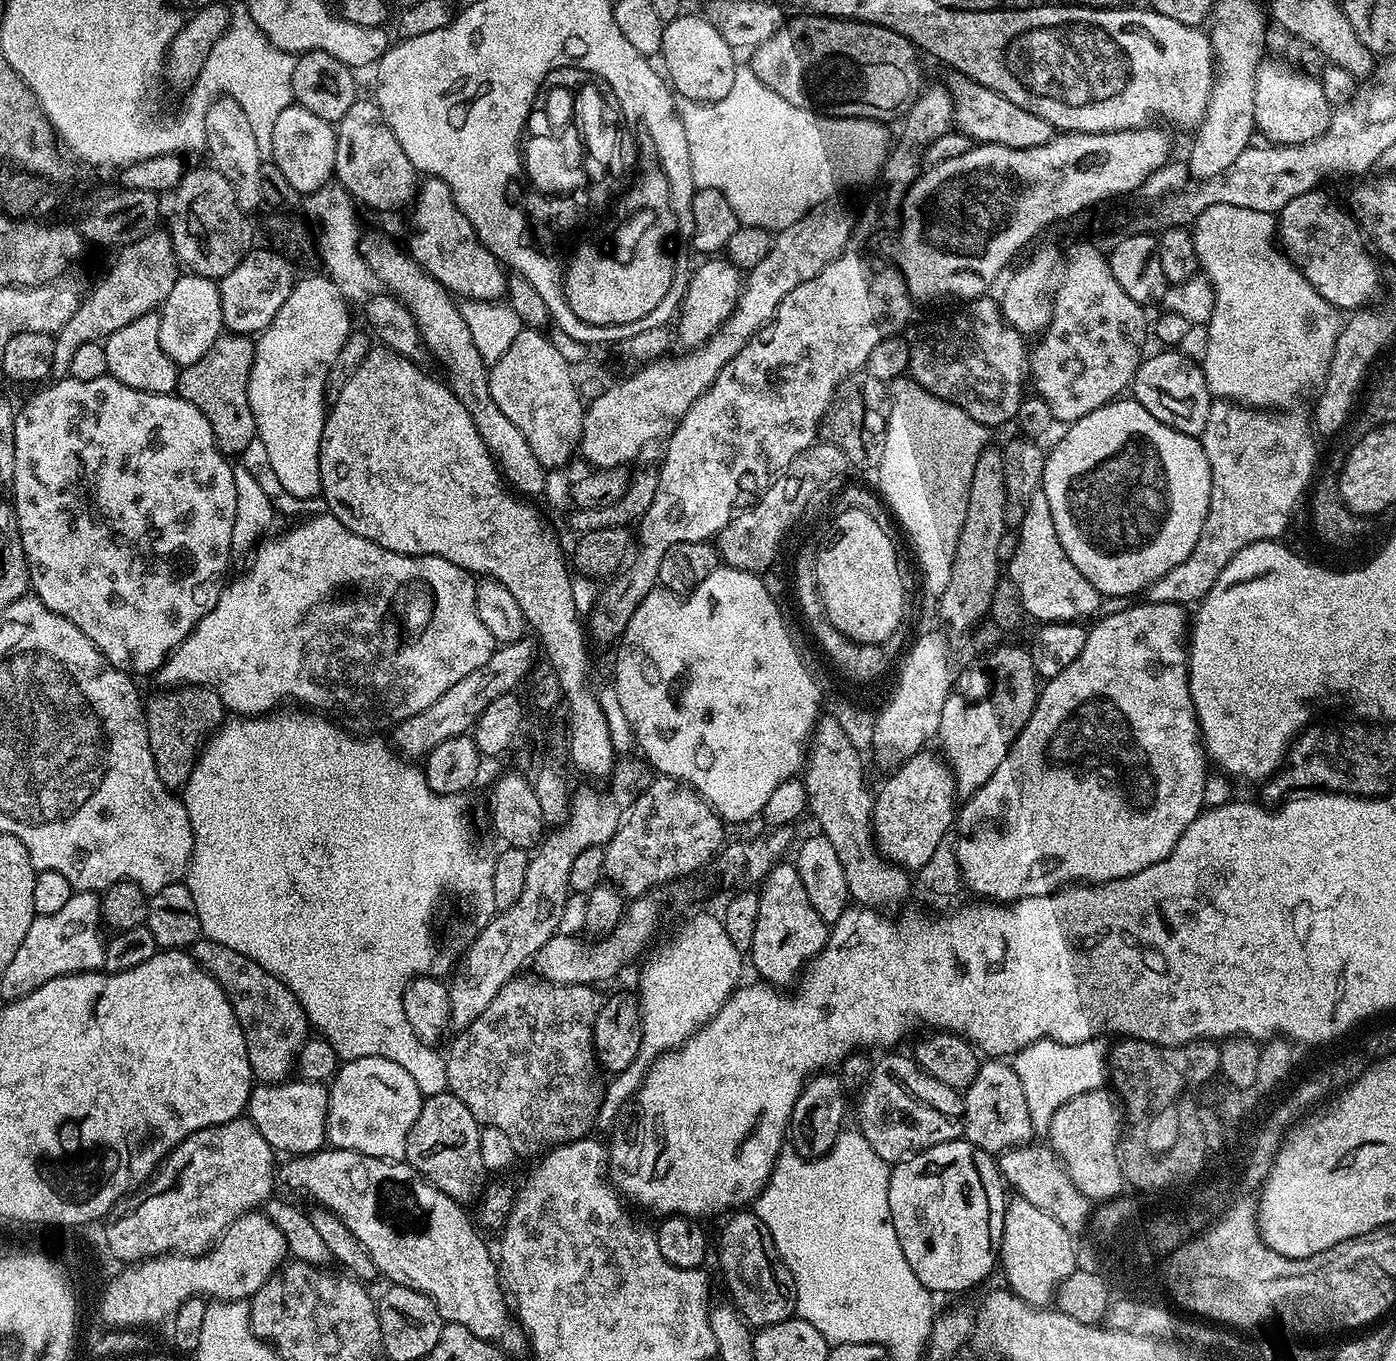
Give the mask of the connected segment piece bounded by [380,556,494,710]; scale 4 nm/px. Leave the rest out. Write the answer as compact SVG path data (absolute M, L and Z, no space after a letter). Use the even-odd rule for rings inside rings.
M437 556L384 560L380 568L388 568L388 572L384 572L388 580L412 580L412 576L432 576L432 580L436 580L436 624L428 624L428 628L416 628L416 624L412 624L416 644L420 644L420 688L416 688L416 704L412 704L412 708L426 710L468 674L486 666L494 651L490 630L486 630L476 609L477 581L465 568Z

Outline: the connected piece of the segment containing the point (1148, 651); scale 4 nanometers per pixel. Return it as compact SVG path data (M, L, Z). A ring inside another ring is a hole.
M1141 602L1141 604L1136 604L1136 605L1134 605L1134 606L1133 606L1133 608L1132 608L1132 605L1131 605L1131 606L1126 606L1126 607L1125 607L1125 608L1124 608L1124 609L1123 609L1123 610L1121 610L1121 611L1120 611L1120 612L1114 612L1114 613L1111 613L1111 614L1108 614L1108 615L1105 615L1105 616L1104 616L1104 617L1103 617L1103 618L1104 618L1104 619L1105 619L1105 620L1100 620L1100 621L1098 621L1098 622L1097 622L1097 624L1096 624L1096 625L1094 625L1094 626L1093 626L1093 625L1091 625L1091 627L1089 627L1089 628L1088 628L1088 637L1087 637L1087 638L1086 638L1086 646L1082 646L1082 654L1078 654L1078 658L1074 658L1074 662L1073 662L1073 663L1072 663L1072 664L1071 664L1071 665L1070 665L1070 666L1066 666L1066 670L1062 670L1062 674L1058 674L1058 675L1057 675L1057 676L1056 676L1056 677L1054 677L1054 678L1053 678L1053 680L1050 680L1050 681L1047 681L1047 683L1045 683L1045 684L1044 684L1044 685L1043 685L1043 688L1042 688L1042 691L1041 691L1041 692L1040 692L1040 693L1039 693L1039 696L1038 696L1038 699L1037 699L1037 701L1036 701L1036 709L1034 709L1034 710L1033 710L1033 712L1032 712L1032 716L1031 716L1031 718L1029 718L1029 719L1028 719L1028 721L1027 721L1027 722L1026 722L1026 723L1024 723L1024 729L1022 729L1022 730L1021 730L1021 732L1020 732L1020 734L1019 734L1019 736L1017 736L1017 737L1016 737L1016 739L1015 739L1015 740L1013 740L1013 741L1012 741L1012 746L1011 746L1011 748L1009 748L1009 750L1008 750L1008 753L1007 753L1007 754L1006 754L1006 758L1005 758L1005 759L1004 759L1004 761L1003 761L1003 762L1002 762L1002 766L998 766L998 767L997 767L997 768L996 768L996 769L995 769L995 770L994 770L994 774L993 774L993 775L992 775L992 777L990 777L990 779L988 779L988 781L987 781L987 782L986 782L986 783L985 783L985 784L983 784L983 785L982 785L982 786L981 786L981 788L979 788L979 789L978 789L978 791L976 791L976 792L975 792L975 793L974 793L974 794L973 794L973 796L971 796L971 798L970 798L970 799L969 799L969 800L968 800L968 801L967 801L967 804L968 804L968 806L967 806L967 808L966 808L966 812L965 812L965 814L964 814L964 824L965 824L965 826L966 826L966 827L968 827L968 837L966 837L966 838L965 838L965 840L964 840L964 842L963 842L963 844L962 844L962 846L961 846L961 845L960 845L960 857L961 857L961 863L960 863L960 871L961 871L961 873L962 873L962 880L963 880L963 883L964 883L964 884L965 884L965 885L967 885L967 884L969 884L969 886L970 886L970 887L972 887L972 888L973 888L973 890L974 890L974 891L976 891L976 892L977 892L977 894L978 894L978 895L980 895L980 896L977 896L977 897L980 897L980 898L987 898L987 899L988 899L988 900L989 900L989 901L992 901L992 902L1011 902L1011 901L1013 901L1013 900L1021 900L1021 899L1022 899L1022 898L1026 898L1026 897L1027 897L1027 896L1048 896L1048 895L1049 895L1049 894L1051 894L1051 892L1059 892L1059 891L1060 891L1060 889L1061 889L1061 888L1063 888L1063 887L1065 887L1065 886L1071 886L1071 885L1073 885L1073 884L1075 884L1075 883L1077 883L1077 882L1103 882L1103 881L1106 881L1106 880L1121 880L1121 878L1122 878L1122 877L1123 877L1123 876L1129 876L1129 875L1130 875L1130 874L1134 874L1134 873L1135 873L1135 872L1137 872L1137 871L1138 871L1138 870L1142 870L1142 869L1143 869L1143 868L1145 868L1145 867L1146 867L1146 866L1150 866L1150 865L1151 865L1151 864L1156 864L1156 863L1157 863L1157 862L1158 862L1158 861L1160 861L1160 860L1164 860L1164 859L1166 859L1166 858L1167 858L1167 857L1168 857L1168 855L1170 855L1170 854L1171 854L1171 853L1172 853L1172 851L1173 851L1173 850L1174 850L1174 846L1175 846L1175 845L1176 845L1176 843L1177 843L1177 842L1178 842L1178 838L1182 838L1182 834L1183 834L1183 833L1184 833L1184 831L1186 831L1186 829L1188 829L1188 827L1189 827L1189 826L1190 826L1190 822L1194 822L1194 821L1195 821L1195 820L1196 820L1196 817L1197 817L1197 816L1199 816L1199 815L1200 815L1200 813L1201 813L1201 811L1202 811L1202 809L1203 809L1203 808L1204 808L1204 807L1205 807L1205 804L1204 804L1204 764L1205 764L1205 765L1206 765L1206 751L1205 751L1205 745L1204 745L1204 744L1203 744L1203 743L1202 743L1202 737L1201 737L1201 735L1200 735L1200 722L1199 722L1199 720L1197 720L1197 718L1196 718L1196 707L1195 707L1195 706L1194 706L1194 705L1193 705L1193 704L1192 704L1192 695L1191 695L1191 694L1190 694L1190 690L1189 690L1189 689L1188 689L1188 650L1187 650L1187 647L1186 647L1186 633L1187 633L1187 632L1188 632L1188 631L1189 631L1189 628L1190 628L1190 620L1189 620L1189 617L1188 617L1188 616L1187 616L1187 615L1186 615L1186 616L1185 616L1185 617L1184 617L1184 612L1185 612L1185 609L1184 609L1184 608L1183 608L1183 607L1181 607L1181 605L1178 605L1178 604L1149 604L1149 603L1147 603L1147 602Z

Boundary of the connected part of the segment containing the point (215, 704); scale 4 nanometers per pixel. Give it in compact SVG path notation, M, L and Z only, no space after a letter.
M176 686L147 701L146 719L154 766L158 770L158 778L162 778L170 790L183 789L187 784L202 745L224 723L225 710L219 694L207 686Z

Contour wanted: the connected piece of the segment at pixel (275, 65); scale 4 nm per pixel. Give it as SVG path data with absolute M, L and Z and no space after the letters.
M233 7L231 14L232 22L228 25L228 31L214 44L212 84L220 91L217 93L227 93L238 102L238 106L242 106L246 118L250 118L250 130L254 130L261 157L268 158L272 155L274 122L278 122L278 114L282 114L282 110L286 110L294 102L292 75L296 60L293 53L276 48L264 36L247 7Z

